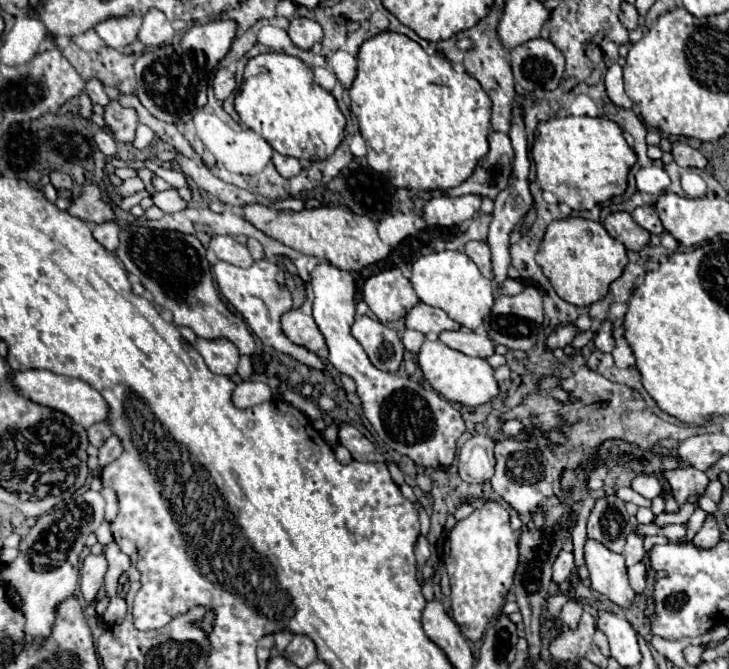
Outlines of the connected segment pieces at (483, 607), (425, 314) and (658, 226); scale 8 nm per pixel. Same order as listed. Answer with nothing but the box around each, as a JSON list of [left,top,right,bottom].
[[444,501,518,641],[406,303,460,337],[632,205,664,235]]

